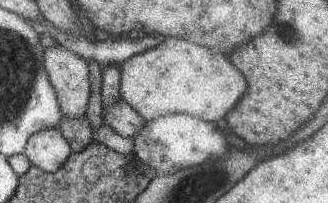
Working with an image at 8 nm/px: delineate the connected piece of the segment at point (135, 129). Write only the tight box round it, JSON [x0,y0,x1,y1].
[102,99,146,139]

